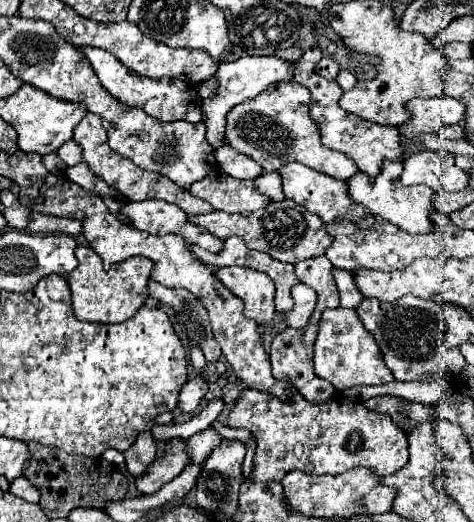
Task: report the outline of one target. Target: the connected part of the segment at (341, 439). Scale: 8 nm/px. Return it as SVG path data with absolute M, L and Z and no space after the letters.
M289 387L285 395L289 401L283 401L267 391L243 389L229 411L227 425L249 429L257 441L255 465L249 481L281 481L289 471L295 469L311 475L341 475L355 467L369 467L383 477L395 473L407 463L407 435L391 421L389 415L369 411L363 403L349 401L343 395L335 395L327 403L309 403L301 393L297 393L295 387Z

